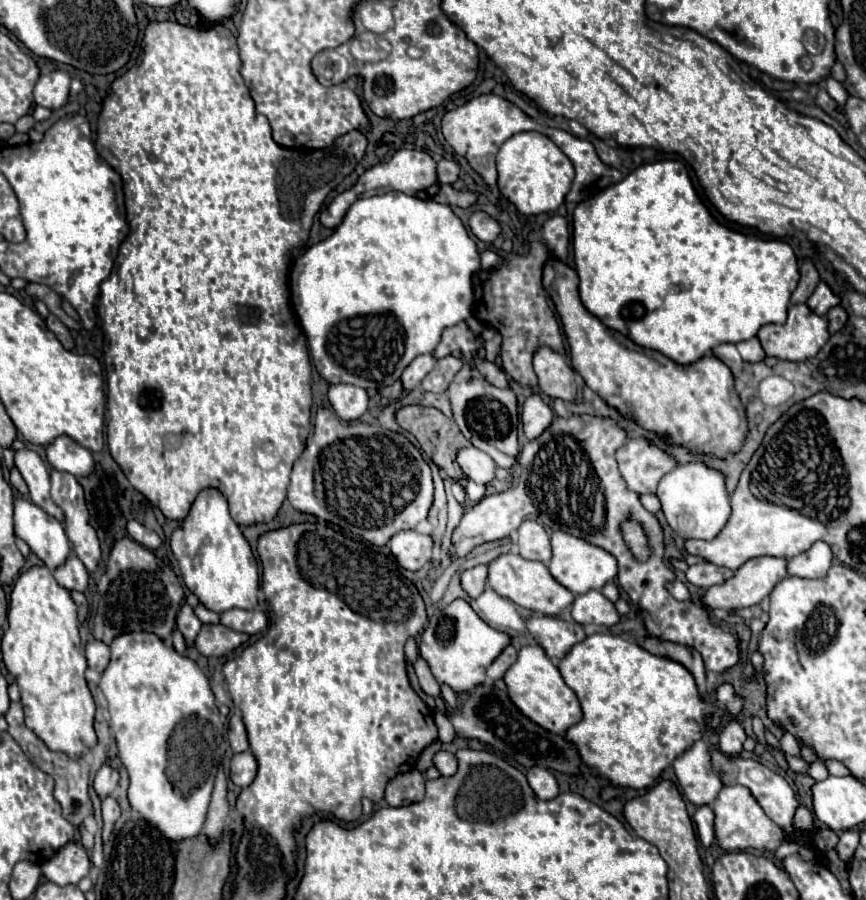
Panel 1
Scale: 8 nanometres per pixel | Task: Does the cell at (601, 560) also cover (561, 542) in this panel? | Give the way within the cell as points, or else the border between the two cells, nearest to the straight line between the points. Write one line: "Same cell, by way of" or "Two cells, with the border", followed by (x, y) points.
Same cell, by way of (599, 556)

